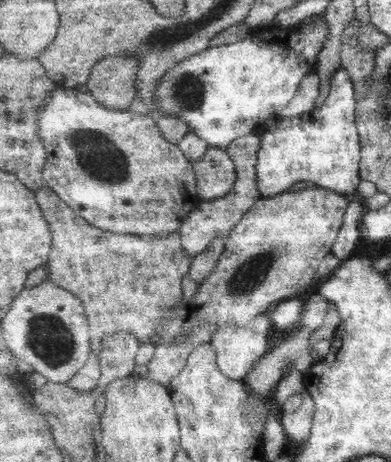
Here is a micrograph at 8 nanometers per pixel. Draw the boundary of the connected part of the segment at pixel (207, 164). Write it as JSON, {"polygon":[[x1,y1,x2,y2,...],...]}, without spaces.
{"polygon":[[208,146,205,154,192,164,201,200,219,200,234,187,237,175,227,150]]}

